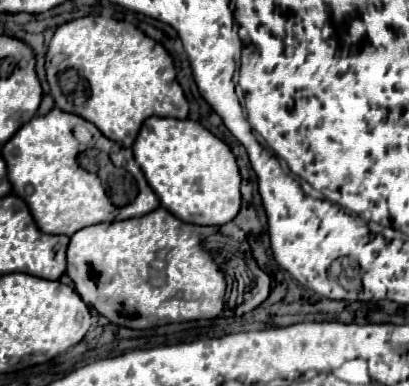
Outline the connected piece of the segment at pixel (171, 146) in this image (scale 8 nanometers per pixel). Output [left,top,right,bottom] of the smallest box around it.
[133,117,242,225]

